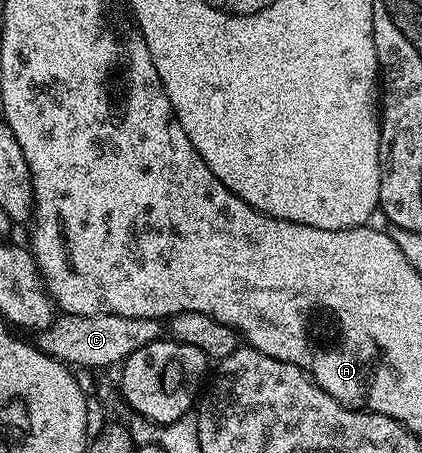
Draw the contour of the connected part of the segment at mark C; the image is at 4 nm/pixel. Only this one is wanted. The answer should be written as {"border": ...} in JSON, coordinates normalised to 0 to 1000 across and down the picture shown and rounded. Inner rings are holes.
{"border":[[[168,695],[137,698],[85,737],[83,759],[100,779],[149,797],[166,810],[239,819],[256,806],[284,808],[329,766],[374,751],[386,717],[370,700],[303,700],[301,695]]]}

